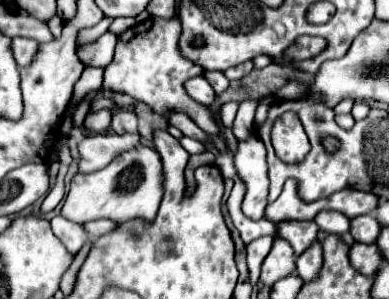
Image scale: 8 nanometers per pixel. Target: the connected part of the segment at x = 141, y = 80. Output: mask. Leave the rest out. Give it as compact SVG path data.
M177 17L165 21L165 19L147 19L127 31L123 31L117 39L117 47L115 47L115 57L113 61L105 67L105 79L103 79L103 87L107 91L121 91L131 95L137 101L143 101L147 105L153 107L153 111L165 115L169 109L175 111L183 111L187 113L203 131L207 133L219 133L217 129L217 119L215 115L205 107L199 105L197 101L193 101L185 89L183 83L189 77L201 75L203 67L191 63L189 59L185 59L179 49L177 49L177 39L181 33L181 25L177 21Z

